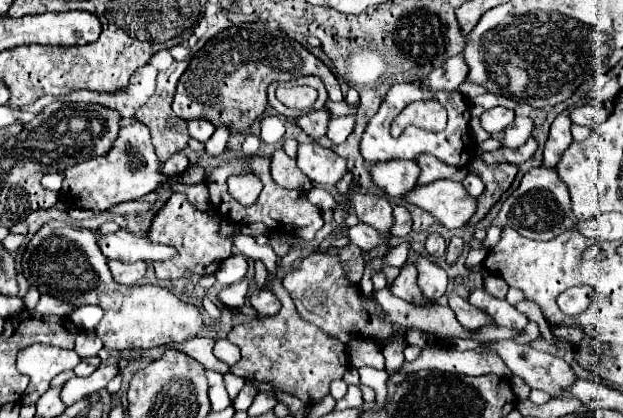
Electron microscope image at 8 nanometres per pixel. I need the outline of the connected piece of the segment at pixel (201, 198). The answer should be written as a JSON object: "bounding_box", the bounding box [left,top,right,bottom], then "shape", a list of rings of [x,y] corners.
{"bounding_box":[171,185,211,211],"shape":[[[173,185],[171,187],[171,191],[175,191],[175,193],[185,193],[187,195],[187,199],[197,207],[197,209],[201,209],[201,211],[207,211],[211,205],[209,205],[209,193],[207,193],[207,185],[191,185],[191,187],[187,187],[187,185]]]}

